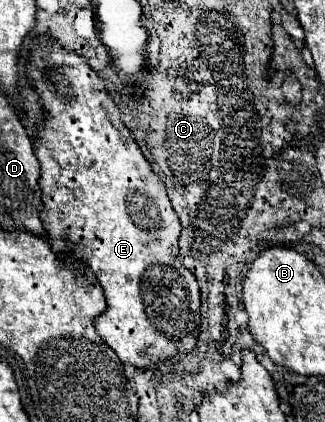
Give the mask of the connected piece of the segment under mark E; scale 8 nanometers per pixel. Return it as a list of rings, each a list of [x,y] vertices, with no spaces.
[[[36,39],[34,41],[34,47],[32,47],[32,53],[30,53],[32,61],[28,65],[28,71],[26,75],[30,77],[32,85],[36,87],[36,91],[40,93],[42,101],[44,101],[44,111],[48,115],[48,123],[44,125],[44,129],[36,135],[36,141],[34,141],[34,149],[36,149],[36,157],[40,161],[40,169],[42,169],[42,177],[40,177],[40,185],[42,185],[42,203],[44,203],[44,209],[42,209],[42,221],[46,225],[46,231],[48,231],[48,237],[50,237],[50,245],[54,249],[54,253],[66,261],[66,259],[72,259],[72,261],[82,261],[92,273],[94,277],[98,279],[98,283],[102,285],[104,289],[104,297],[106,297],[106,303],[108,303],[108,309],[106,313],[102,313],[96,321],[96,331],[98,335],[106,341],[106,345],[118,355],[118,359],[122,363],[128,363],[132,365],[134,369],[138,371],[148,371],[152,367],[158,367],[166,361],[172,361],[174,357],[178,355],[186,355],[186,353],[192,353],[192,347],[198,345],[198,335],[200,335],[200,287],[198,287],[198,281],[194,277],[194,273],[190,269],[184,267],[182,259],[180,259],[180,247],[178,247],[178,237],[180,237],[180,219],[178,215],[174,213],[172,205],[170,205],[170,199],[166,195],[166,185],[154,175],[154,171],[150,169],[148,161],[144,159],[144,155],[140,153],[132,133],[124,127],[122,119],[120,119],[120,113],[112,101],[112,97],[108,95],[106,87],[104,87],[104,81],[96,75],[96,71],[78,55],[70,53],[70,51],[64,51],[60,45],[52,45],[50,41],[44,41],[44,39]]]

